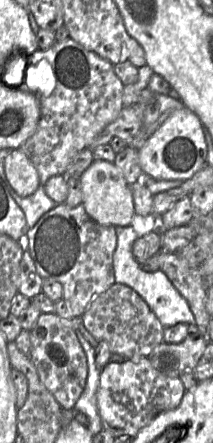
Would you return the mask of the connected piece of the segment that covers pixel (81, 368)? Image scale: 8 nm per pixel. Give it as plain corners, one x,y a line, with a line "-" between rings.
55,312
42,313
30,330
30,340
29,357
37,369
41,382
64,411
71,411
83,392
88,377
87,357
72,319
61,318

